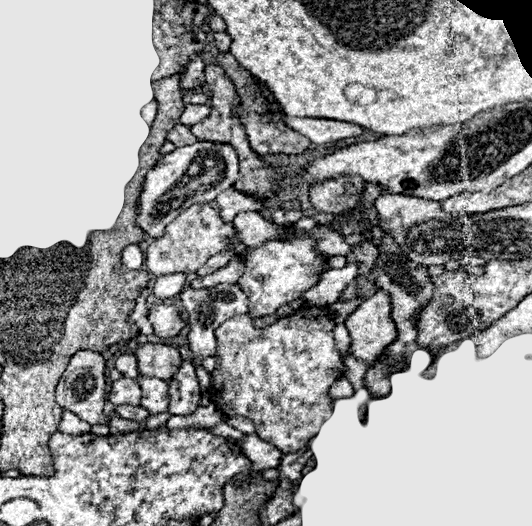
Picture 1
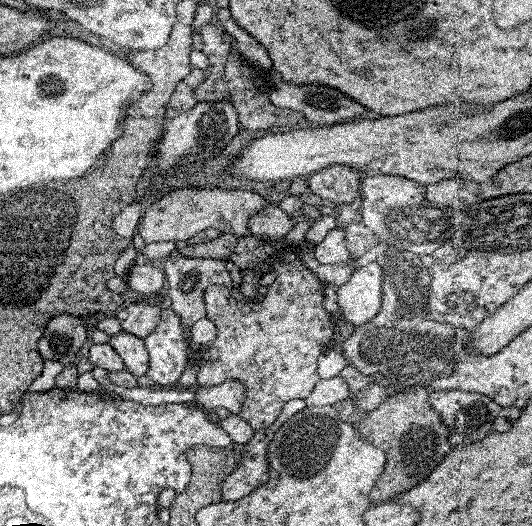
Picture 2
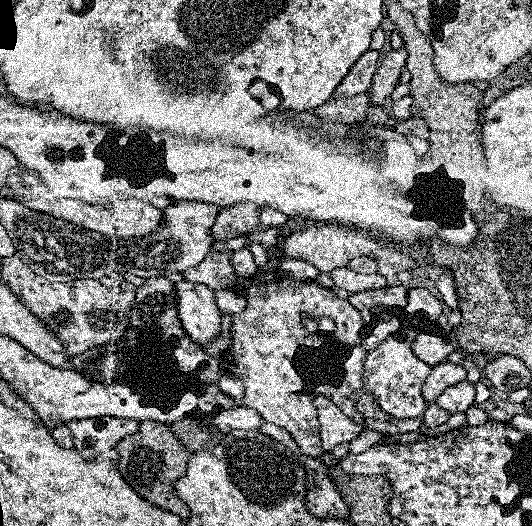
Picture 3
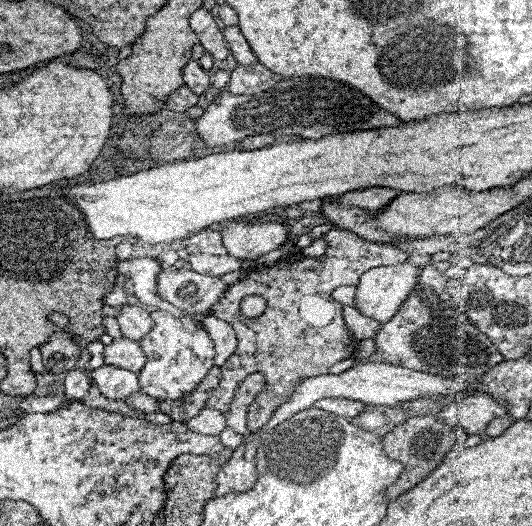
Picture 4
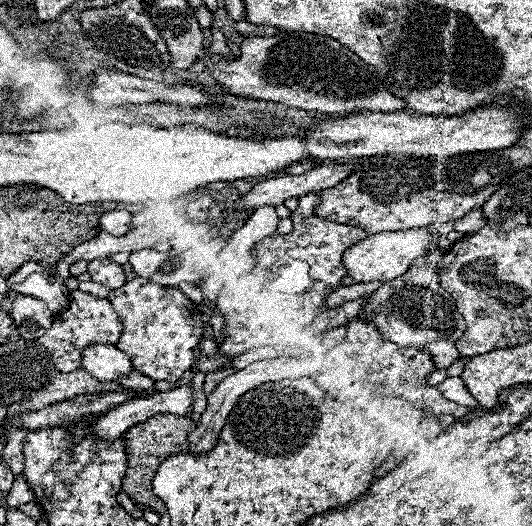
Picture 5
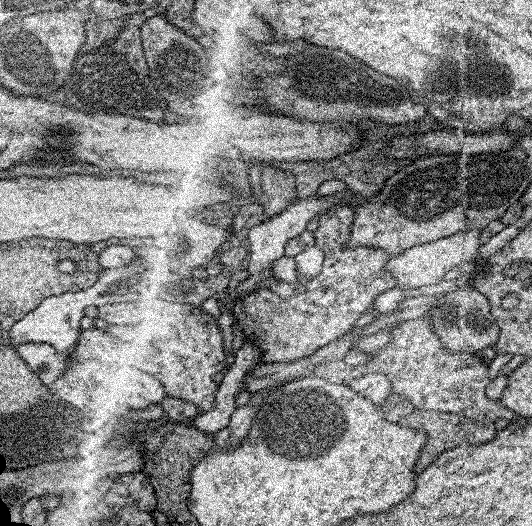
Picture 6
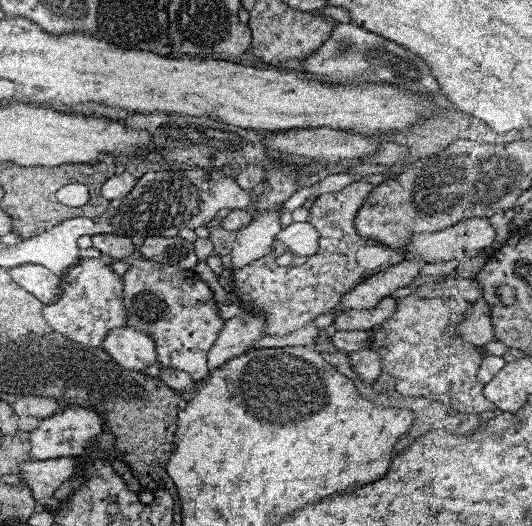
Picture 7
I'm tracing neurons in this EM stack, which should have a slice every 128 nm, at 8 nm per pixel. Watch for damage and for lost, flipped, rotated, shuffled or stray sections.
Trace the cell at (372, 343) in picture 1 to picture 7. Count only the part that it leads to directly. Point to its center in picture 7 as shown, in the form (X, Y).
(474, 235)

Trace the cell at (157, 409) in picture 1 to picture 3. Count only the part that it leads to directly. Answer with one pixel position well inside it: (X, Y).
(444, 374)

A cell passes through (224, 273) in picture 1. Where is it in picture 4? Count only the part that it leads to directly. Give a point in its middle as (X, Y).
(213, 266)

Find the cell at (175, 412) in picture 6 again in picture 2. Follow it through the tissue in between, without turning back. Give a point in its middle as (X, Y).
(127, 381)

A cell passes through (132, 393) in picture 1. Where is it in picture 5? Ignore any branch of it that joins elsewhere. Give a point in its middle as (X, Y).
(106, 363)

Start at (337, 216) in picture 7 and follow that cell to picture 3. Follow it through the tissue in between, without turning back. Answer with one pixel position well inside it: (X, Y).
(282, 367)

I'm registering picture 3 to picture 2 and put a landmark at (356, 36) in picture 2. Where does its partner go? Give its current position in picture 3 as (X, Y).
(243, 70)

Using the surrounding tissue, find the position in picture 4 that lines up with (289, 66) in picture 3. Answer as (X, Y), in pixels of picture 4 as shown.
(312, 44)

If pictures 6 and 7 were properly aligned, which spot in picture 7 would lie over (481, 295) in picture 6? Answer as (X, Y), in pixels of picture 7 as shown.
(475, 287)

